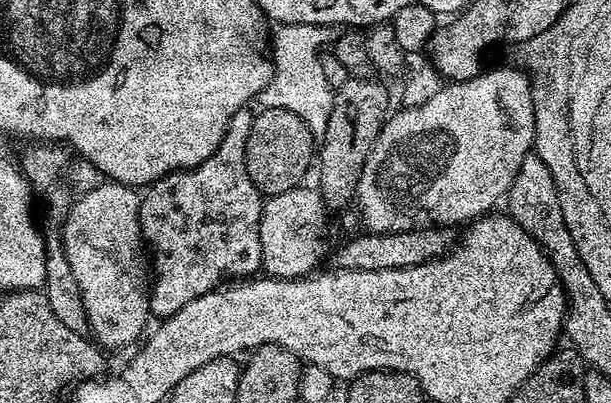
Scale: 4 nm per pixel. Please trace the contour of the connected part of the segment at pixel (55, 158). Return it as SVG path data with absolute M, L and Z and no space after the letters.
M34 142L22 152L22 160L20 159L20 167L22 169L23 176L29 182L31 189L39 197L42 196L46 199L46 224L44 220L45 228L45 242L46 242L46 282L44 285L44 291L46 297L48 298L48 303L52 306L52 311L56 313L56 318L60 318L60 322L64 322L64 326L68 326L68 330L76 330L77 332L85 333L87 331L88 325L86 323L86 311L82 305L82 295L80 290L76 286L76 278L72 274L72 266L68 266L68 258L66 257L66 251L62 249L62 238L58 231L61 229L63 220L66 219L68 213L70 213L70 206L72 203L72 193L69 187L61 186L62 188L54 188L63 179L64 173L68 167L68 159L66 160L67 153L65 151L59 150L54 146L43 146L41 143Z

